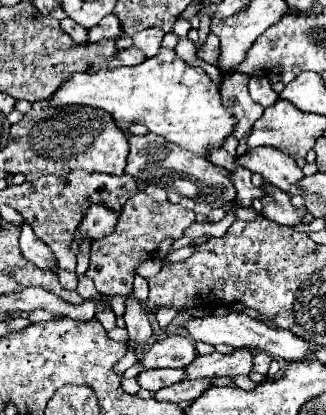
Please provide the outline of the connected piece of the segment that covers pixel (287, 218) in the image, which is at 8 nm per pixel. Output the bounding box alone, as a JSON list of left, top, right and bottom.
[260,182,308,228]

